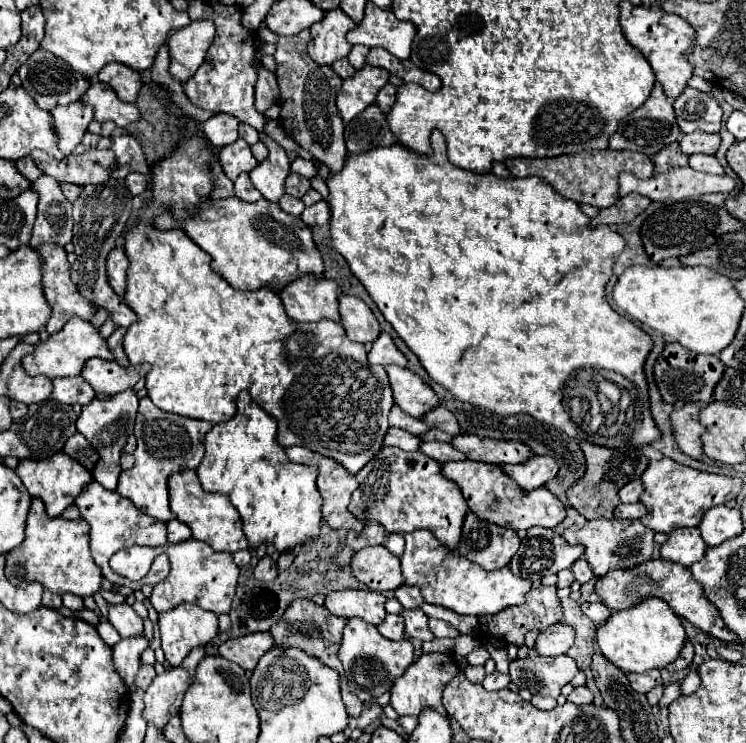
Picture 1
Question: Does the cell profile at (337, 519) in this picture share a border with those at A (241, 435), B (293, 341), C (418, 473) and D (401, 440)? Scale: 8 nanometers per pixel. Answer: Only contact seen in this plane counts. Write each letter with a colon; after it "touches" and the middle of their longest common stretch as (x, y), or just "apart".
A: touches (316, 480)
B: touches (324, 456)
C: touches (350, 501)
D: apart

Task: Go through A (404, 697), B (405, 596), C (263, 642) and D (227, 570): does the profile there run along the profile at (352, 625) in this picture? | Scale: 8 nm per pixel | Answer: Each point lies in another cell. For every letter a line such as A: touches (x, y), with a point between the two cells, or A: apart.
A: touches (401, 674)
B: apart
C: apart
D: apart

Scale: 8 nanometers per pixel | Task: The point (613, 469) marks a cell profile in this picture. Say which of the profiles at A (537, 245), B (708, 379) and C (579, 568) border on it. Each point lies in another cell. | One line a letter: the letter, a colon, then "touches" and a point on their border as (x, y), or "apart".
A: touches (607, 446)
B: apart
C: apart

